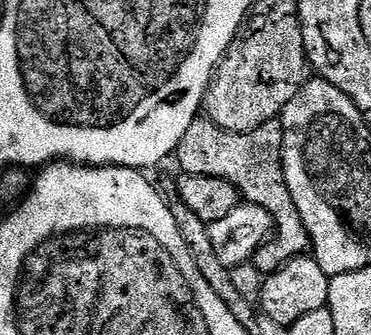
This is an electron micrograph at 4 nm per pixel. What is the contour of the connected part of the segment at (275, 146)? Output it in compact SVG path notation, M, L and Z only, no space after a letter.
M198 119L190 127L190 131L186 131L186 135L182 135L180 146L177 147L174 154L174 161L177 161L184 168L183 172L187 176L206 175L214 179L222 179L234 186L247 204L257 205L270 213L275 225L274 239L261 246L251 258L252 264L256 265L258 271L265 275L278 271L287 261L292 261L295 257L307 254L310 249L308 232L302 223L302 215L298 215L298 207L294 207L294 198L290 196L290 191L284 182L283 146L284 128L280 126L279 120L266 123L249 133L235 133L234 131L226 131L207 119Z

